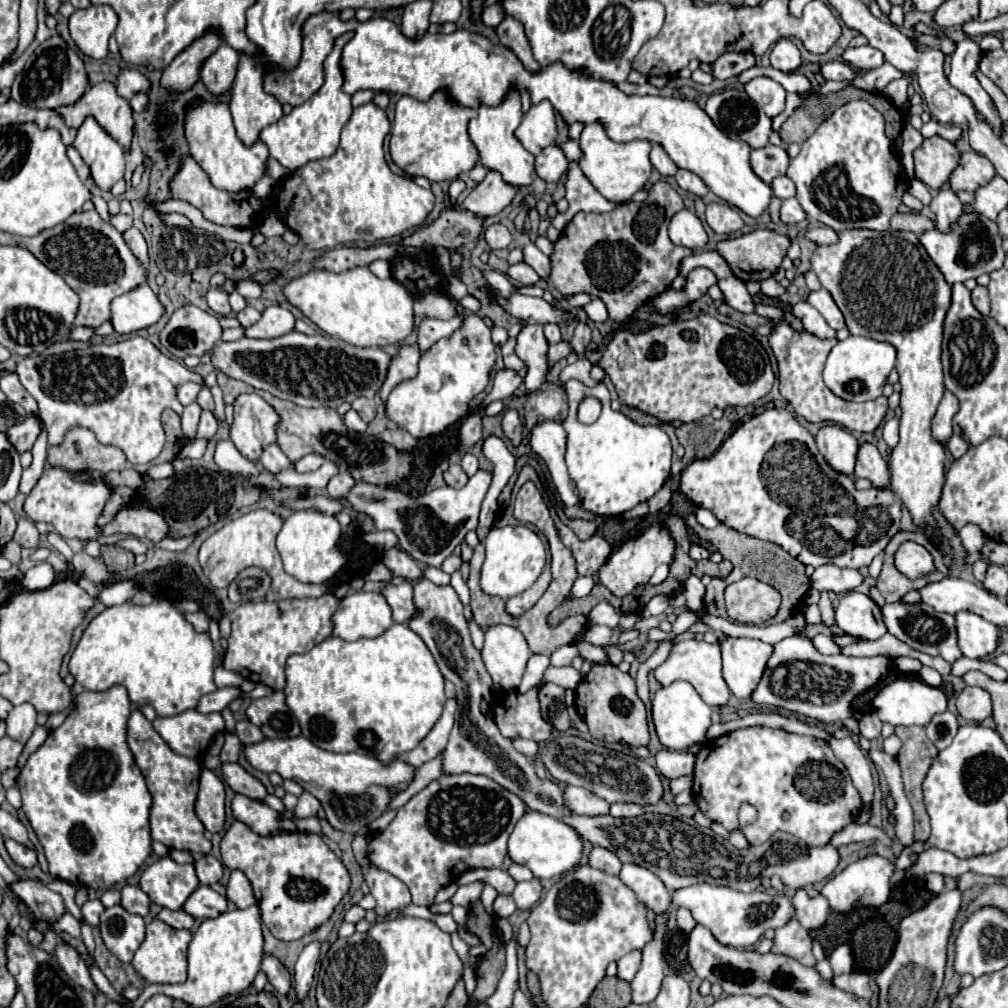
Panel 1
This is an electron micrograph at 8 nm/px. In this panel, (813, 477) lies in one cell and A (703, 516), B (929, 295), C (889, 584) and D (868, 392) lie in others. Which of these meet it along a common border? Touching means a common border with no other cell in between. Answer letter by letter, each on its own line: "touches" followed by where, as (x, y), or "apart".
A: touches (710, 511)
B: touches (897, 497)
C: touches (890, 540)
D: apart

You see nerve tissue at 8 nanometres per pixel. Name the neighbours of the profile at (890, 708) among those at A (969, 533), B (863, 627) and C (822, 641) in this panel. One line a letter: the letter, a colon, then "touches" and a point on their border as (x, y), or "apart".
A: apart
B: apart
C: apart

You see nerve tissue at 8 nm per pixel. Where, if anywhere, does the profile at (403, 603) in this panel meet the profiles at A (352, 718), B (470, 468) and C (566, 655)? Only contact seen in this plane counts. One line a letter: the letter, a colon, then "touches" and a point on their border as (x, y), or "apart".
A: touches (401, 623)
B: apart
C: apart

